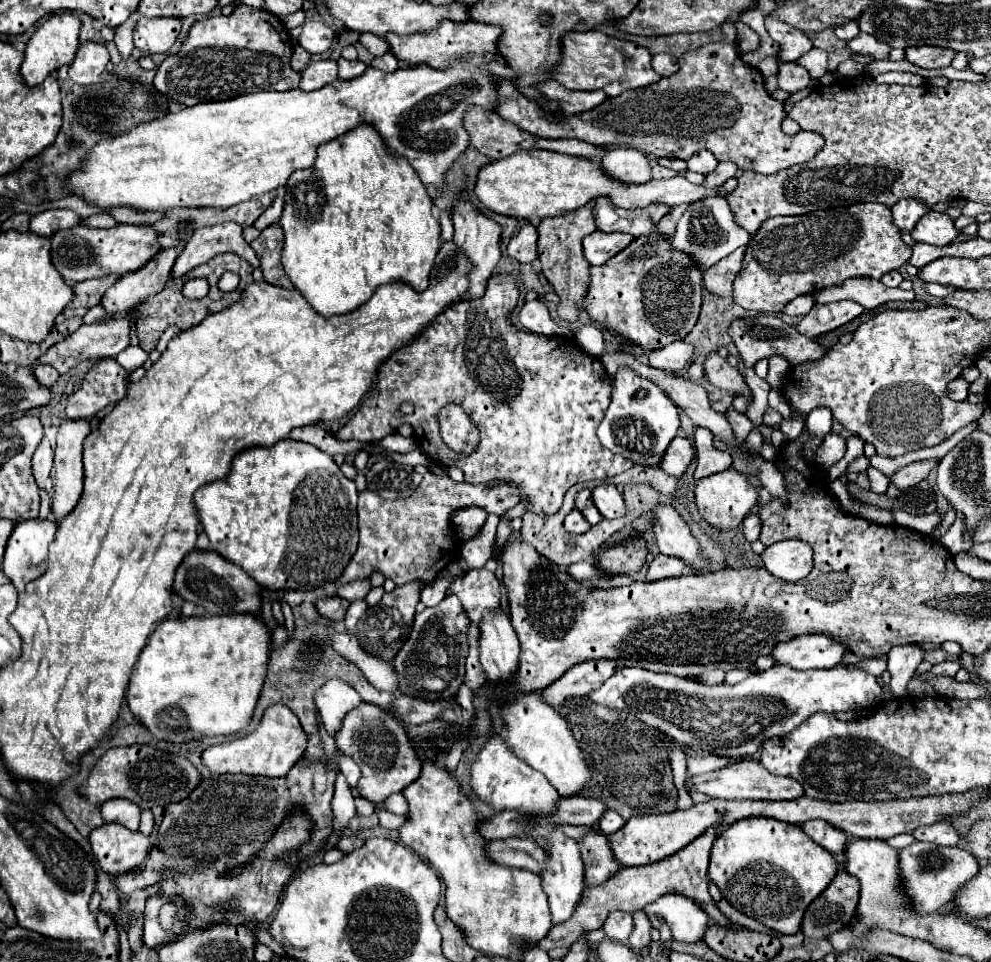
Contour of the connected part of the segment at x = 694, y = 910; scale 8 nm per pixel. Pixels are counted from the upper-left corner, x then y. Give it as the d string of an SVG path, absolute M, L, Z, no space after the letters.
M665 895L657 899L657 903L651 903L647 913L663 915L673 939L683 943L703 941L711 925L709 915L705 915L705 911L701 911L701 907L697 907L691 899L683 899L683 895Z

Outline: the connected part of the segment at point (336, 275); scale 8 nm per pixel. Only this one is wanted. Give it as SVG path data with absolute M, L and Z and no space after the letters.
M359 127L349 135L341 135L341 139L321 145L313 167L295 171L285 189L285 207L279 221L285 233L281 263L293 287L317 315L329 319L343 315L343 311L353 311L379 285L401 281L417 291L429 287L429 275L441 247L441 229L439 219L433 215L433 201L413 167L405 159L393 157L373 127Z

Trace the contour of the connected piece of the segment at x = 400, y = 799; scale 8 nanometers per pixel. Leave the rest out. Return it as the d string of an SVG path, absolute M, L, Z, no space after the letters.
M397 793L397 795L391 795L391 797L387 799L385 809L391 811L391 813L395 813L395 815L405 815L405 813L409 811L409 803L405 801L405 797L403 797L401 793Z

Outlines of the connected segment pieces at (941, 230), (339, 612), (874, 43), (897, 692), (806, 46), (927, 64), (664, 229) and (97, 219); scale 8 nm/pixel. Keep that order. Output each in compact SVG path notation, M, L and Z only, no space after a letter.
M929 211L925 213L915 229L911 231L911 237L919 243L929 243L929 245L949 245L957 239L957 229L953 227L953 219L947 217L945 213L939 211Z
M323 597L317 601L317 611L333 621L341 621L345 617L345 611L349 607L349 601L341 599L341 597Z
M859 33L855 39L851 39L847 43L847 47L855 53L873 55L877 59L883 59L889 53L889 47L885 47L885 43L879 43L877 39L873 39L873 35L867 35L867 33Z
M893 647L893 651L887 653L887 671L891 673L891 691L895 697L905 697L905 685L915 673L917 665L923 661L923 651L919 647Z
M773 17L765 19L765 27L767 27L771 39L779 45L777 59L781 59L781 61L797 61L801 55L805 55L813 47L811 39L803 31L789 27L787 23L781 23Z
M909 47L905 49L905 59L913 65L919 65L923 69L943 69L949 67L951 59L955 57L953 49L941 49L941 47Z
M677 205L677 207L673 207L673 209L671 209L671 215L665 215L665 219L661 219L653 231L661 233L663 237L671 237L673 231L675 231L675 225L677 225L677 221L679 221L679 217L681 217L683 211L685 211L685 207L687 207L687 205Z
M107 213L91 215L91 217L85 217L83 221L85 221L83 225L87 225L87 227L115 227L117 225L117 221L111 215L107 215Z

